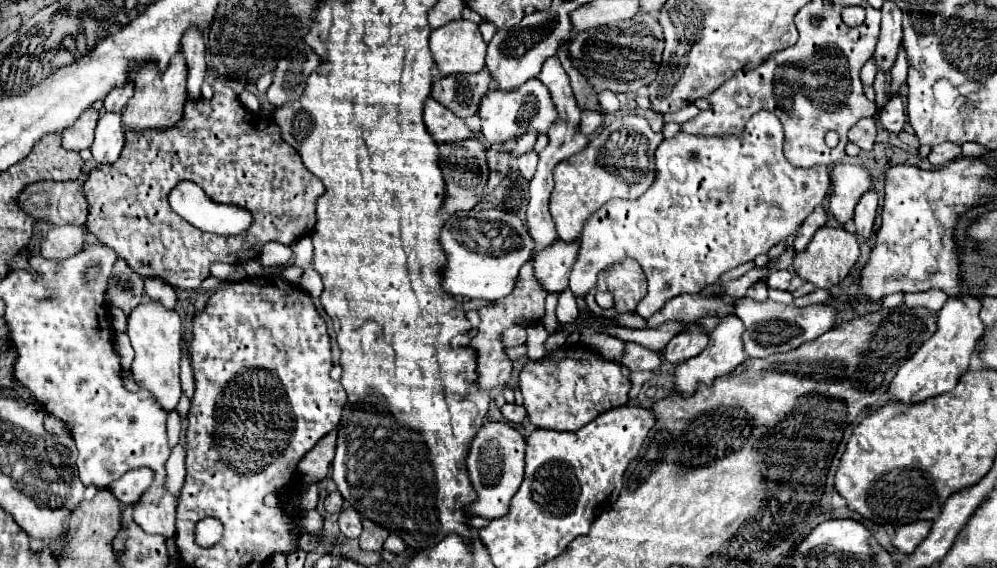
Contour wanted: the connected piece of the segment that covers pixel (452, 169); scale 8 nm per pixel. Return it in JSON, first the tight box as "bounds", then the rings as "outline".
{"bounds":[438,137,488,215],"outline":[[[472,137],[472,139],[458,141],[458,143],[440,143],[438,149],[440,149],[438,163],[440,163],[440,171],[444,175],[444,183],[446,183],[446,197],[444,197],[442,213],[452,215],[456,211],[474,209],[484,197],[484,187],[486,187],[486,179],[488,179],[484,145]]]}

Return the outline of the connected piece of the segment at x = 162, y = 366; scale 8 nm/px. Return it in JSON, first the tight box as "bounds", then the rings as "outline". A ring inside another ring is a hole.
{"bounds":[128,301,182,411],"outline":[[[144,301],[142,305],[134,307],[128,319],[128,337],[130,343],[136,351],[134,363],[132,363],[132,373],[134,379],[148,391],[154,393],[158,403],[166,409],[172,411],[178,405],[178,399],[182,395],[180,389],[180,379],[178,379],[178,361],[180,361],[180,317],[176,311],[166,309],[158,301]]]}

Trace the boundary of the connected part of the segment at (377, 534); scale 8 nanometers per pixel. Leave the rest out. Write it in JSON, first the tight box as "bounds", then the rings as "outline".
{"bounds":[358,519,390,551],"outline":[[[364,519],[364,531],[358,539],[360,549],[362,551],[378,551],[378,549],[382,549],[388,535],[390,535],[390,531],[386,531],[384,527],[374,527],[374,523]]]}

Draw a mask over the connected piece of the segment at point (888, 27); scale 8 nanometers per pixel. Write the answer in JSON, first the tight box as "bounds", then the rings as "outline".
{"bounds":[874,1,902,69],"outline":[[[892,1],[882,5],[882,29],[880,41],[874,51],[874,59],[880,69],[890,69],[896,61],[896,53],[902,45],[902,9]]]}

